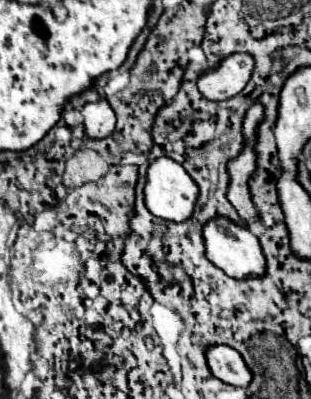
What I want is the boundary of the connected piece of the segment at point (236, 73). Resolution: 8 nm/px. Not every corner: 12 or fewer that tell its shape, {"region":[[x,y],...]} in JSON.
{"region":[[230,54],[198,76],[208,100],[228,100],[250,80],[250,54]]}

